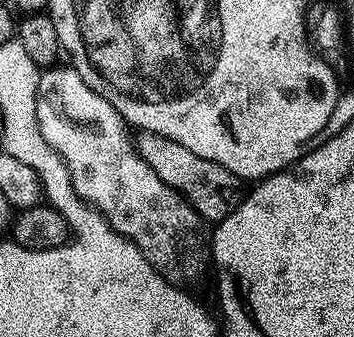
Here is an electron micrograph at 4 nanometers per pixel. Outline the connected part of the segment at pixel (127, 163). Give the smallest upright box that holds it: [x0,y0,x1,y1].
[37,65,209,285]

